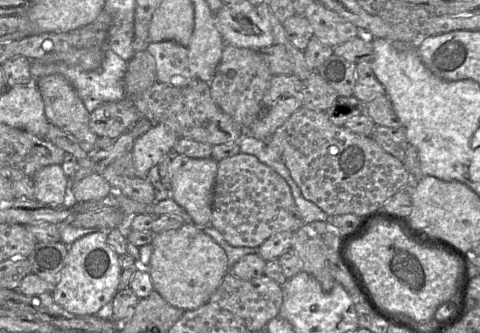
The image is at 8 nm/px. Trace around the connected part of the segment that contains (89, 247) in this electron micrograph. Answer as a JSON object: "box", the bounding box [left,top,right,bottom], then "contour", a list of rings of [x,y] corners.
{"box":[51,230,120,316],"contour":[[[109,230],[87,234],[68,246],[68,254],[58,283],[51,294],[56,304],[80,316],[102,315],[118,290],[120,274],[119,255],[108,245]]]}

